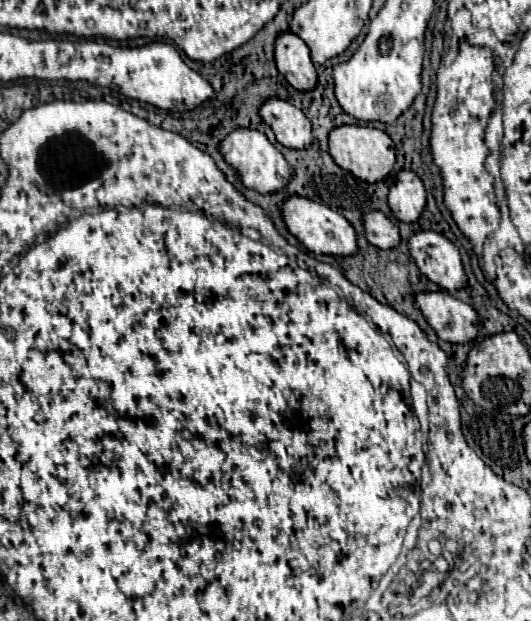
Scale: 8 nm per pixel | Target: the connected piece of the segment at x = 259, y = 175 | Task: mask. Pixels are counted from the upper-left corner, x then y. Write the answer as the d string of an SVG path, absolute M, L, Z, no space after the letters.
M235 128L231 130L219 144L219 152L223 156L223 160L237 172L239 180L251 188L257 190L261 194L273 194L277 190L281 190L289 178L291 178L291 168L285 162L285 158L279 154L279 150L267 140L265 134L257 132L257 130L249 130L249 128Z

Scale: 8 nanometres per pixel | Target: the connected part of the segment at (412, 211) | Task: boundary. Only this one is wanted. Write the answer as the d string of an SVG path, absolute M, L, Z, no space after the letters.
M401 170L389 186L389 208L401 222L415 222L425 208L425 188L421 178L411 170Z

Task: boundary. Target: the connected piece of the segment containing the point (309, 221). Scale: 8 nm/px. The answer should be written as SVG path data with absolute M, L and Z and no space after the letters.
M289 196L279 204L281 218L285 220L287 230L311 252L315 254L335 254L335 256L351 256L357 252L357 238L353 226L337 212L327 208L325 204L317 204L307 200L305 196Z

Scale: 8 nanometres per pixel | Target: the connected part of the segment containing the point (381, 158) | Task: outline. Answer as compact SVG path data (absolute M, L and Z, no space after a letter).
M337 126L329 132L329 152L331 158L335 160L335 164L339 164L339 168L351 172L353 176L357 176L363 182L379 182L383 180L393 164L395 164L395 144L393 140L377 128L369 128L369 126Z

